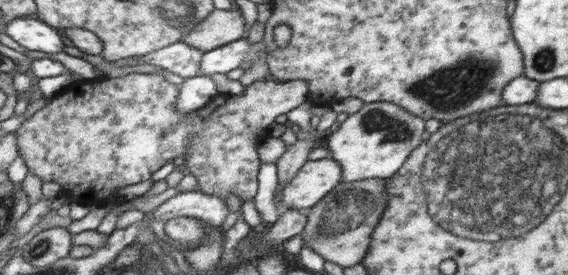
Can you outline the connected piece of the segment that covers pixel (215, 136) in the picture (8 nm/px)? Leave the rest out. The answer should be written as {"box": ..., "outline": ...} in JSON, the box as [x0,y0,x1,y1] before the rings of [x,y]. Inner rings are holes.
{"box":[18,73,308,206],"outline":[[[129,73],[124,76],[119,76],[116,78],[106,78],[100,81],[100,83],[94,83],[90,86],[82,86],[78,91],[74,90],[68,97],[57,97],[49,100],[48,104],[41,110],[34,113],[29,121],[24,122],[22,127],[18,129],[18,147],[19,152],[24,161],[28,163],[29,171],[36,173],[44,183],[50,183],[54,181],[58,183],[62,189],[70,191],[71,199],[81,202],[86,206],[101,205],[110,201],[114,201],[117,198],[117,193],[120,189],[128,187],[128,185],[138,185],[138,183],[144,183],[148,179],[152,178],[152,175],[156,171],[162,169],[168,162],[174,161],[176,157],[186,157],[187,168],[194,176],[197,189],[206,193],[210,196],[217,196],[228,199],[230,195],[234,194],[237,198],[241,198],[243,201],[255,200],[256,195],[259,193],[259,173],[262,167],[262,160],[260,159],[260,154],[258,153],[258,137],[264,129],[269,129],[268,125],[274,121],[277,115],[284,115],[288,111],[294,109],[294,107],[299,106],[304,103],[308,98],[307,95],[307,85],[305,81],[302,80],[292,80],[289,82],[282,82],[276,80],[263,80],[255,81],[249,86],[245,87],[245,90],[237,95],[216,95],[208,104],[206,104],[202,109],[198,109],[196,113],[190,113],[190,115],[184,115],[180,111],[179,101],[180,101],[180,89],[179,85],[170,83],[162,74],[157,73]]]}

